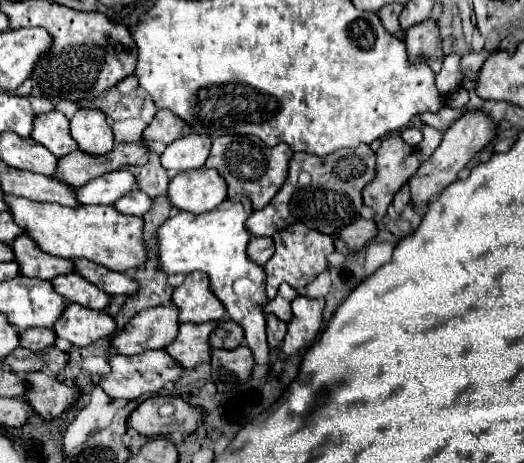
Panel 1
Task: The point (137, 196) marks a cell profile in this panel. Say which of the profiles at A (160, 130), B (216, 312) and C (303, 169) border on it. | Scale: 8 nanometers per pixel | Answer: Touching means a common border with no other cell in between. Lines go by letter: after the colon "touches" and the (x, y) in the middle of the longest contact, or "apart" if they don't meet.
A: apart
B: apart
C: apart

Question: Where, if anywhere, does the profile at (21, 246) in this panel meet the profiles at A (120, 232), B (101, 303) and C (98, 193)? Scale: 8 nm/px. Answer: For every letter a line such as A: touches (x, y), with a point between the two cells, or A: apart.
A: touches (44, 250)
B: touches (62, 274)
C: apart

